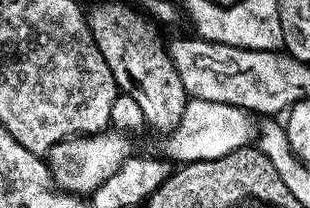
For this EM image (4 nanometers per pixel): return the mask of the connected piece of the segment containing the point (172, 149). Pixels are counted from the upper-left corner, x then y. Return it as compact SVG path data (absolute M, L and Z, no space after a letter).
M188 100L181 123L166 138L167 153L175 163L221 159L221 155L248 148L256 140L257 125L251 121L254 121L252 114L246 109L238 109L236 105Z

